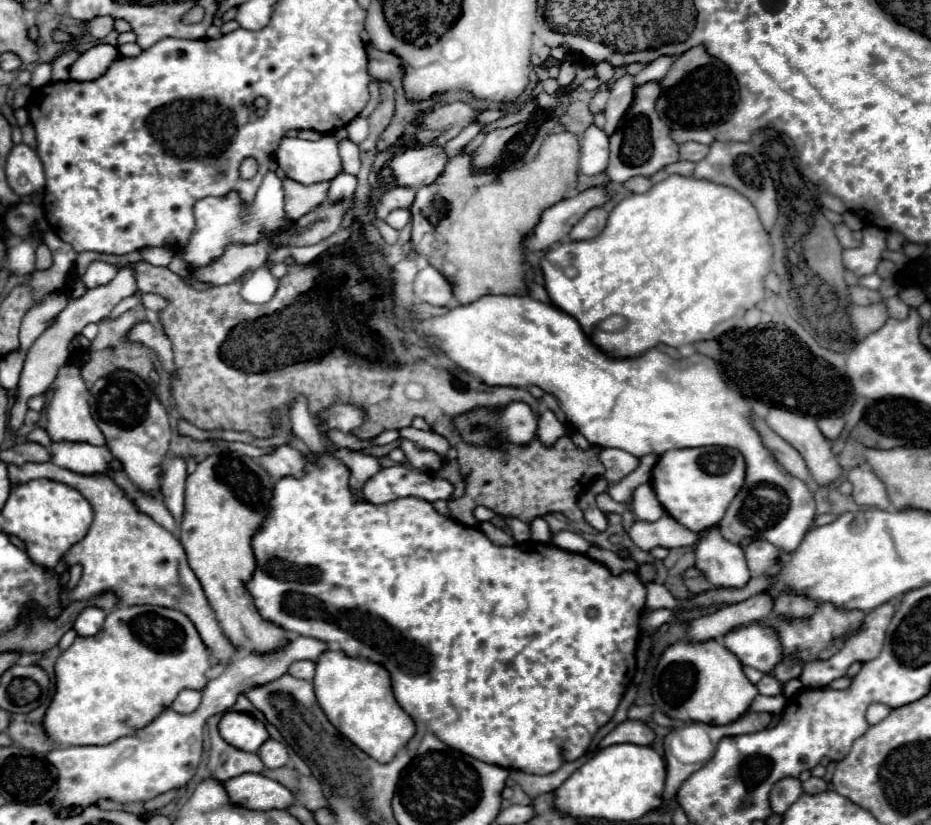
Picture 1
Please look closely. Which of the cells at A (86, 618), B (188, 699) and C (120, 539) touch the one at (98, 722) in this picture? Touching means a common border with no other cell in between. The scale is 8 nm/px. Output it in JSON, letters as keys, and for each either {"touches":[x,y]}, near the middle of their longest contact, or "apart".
{"A":{"touches":[96,632]},"B":{"touches":[182,690]},"C":{"touches":[179,612]}}

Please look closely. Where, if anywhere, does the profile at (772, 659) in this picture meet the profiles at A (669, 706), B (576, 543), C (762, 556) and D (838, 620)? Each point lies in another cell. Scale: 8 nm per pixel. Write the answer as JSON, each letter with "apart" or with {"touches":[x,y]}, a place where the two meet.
{"A":{"touches":[731,652]},"B":"apart","C":"apart","D":{"touches":[778,635]}}

